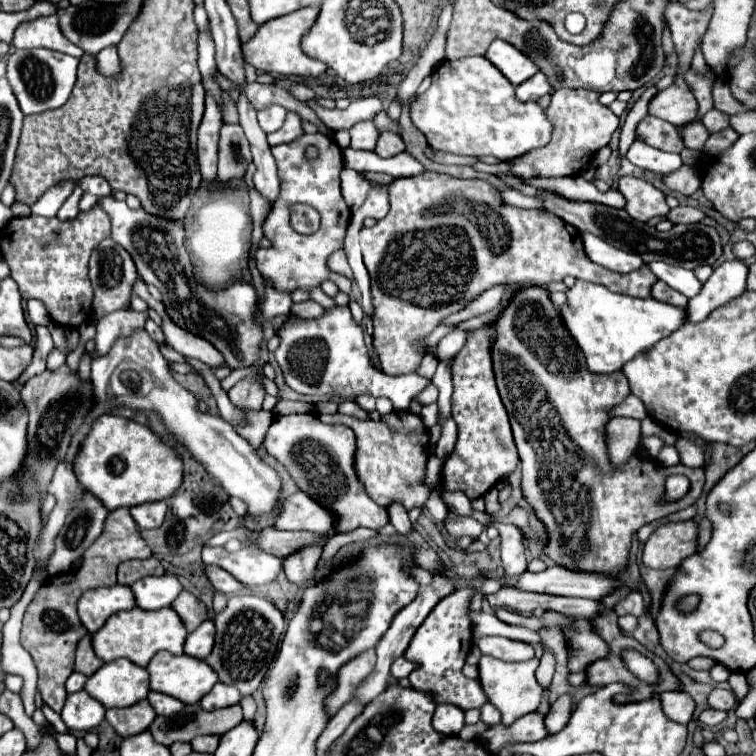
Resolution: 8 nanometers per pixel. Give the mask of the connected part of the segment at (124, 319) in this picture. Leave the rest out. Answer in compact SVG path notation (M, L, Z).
M115 311L107 317L101 317L95 321L97 325L97 337L95 337L95 353L89 354L91 358L105 356L105 353L111 349L113 341L123 333L127 335L129 331L143 327L145 321L149 319L149 313L137 313L137 311Z

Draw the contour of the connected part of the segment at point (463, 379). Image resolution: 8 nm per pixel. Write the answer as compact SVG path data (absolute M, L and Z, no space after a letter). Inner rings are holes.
M471 329L463 349L455 355L453 377L453 419L459 429L459 437L453 453L443 465L443 485L451 491L463 491L471 501L493 489L503 477L515 471L519 463L513 431L507 419L505 405L501 403L489 357L491 331Z

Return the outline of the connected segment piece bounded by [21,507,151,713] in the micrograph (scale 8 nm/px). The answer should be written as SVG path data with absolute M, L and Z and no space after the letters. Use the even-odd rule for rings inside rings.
M121 507L109 513L105 519L103 533L95 539L95 543L87 549L83 565L75 573L63 573L55 575L45 581L45 585L35 593L33 601L29 603L25 617L23 617L23 629L21 629L21 645L33 658L38 671L37 691L53 711L60 713L67 693L65 693L65 681L73 673L70 662L75 659L75 645L77 641L87 633L83 629L83 623L77 617L77 599L81 593L85 593L91 587L105 587L115 585L117 577L117 565L127 559L147 559L151 557L149 547L139 535L139 527L133 523L133 517L129 515L129 509ZM63 660L62 667L59 661Z

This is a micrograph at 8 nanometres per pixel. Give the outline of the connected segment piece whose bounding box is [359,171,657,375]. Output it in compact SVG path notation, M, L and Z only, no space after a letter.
M435 171L395 179L389 187L389 203L391 209L387 217L377 221L373 227L363 227L359 233L363 261L371 275L371 295L375 307L373 343L383 373L387 375L413 373L423 357L415 347L415 341L429 335L441 319L461 311L469 301L495 285L543 287L553 281L563 281L567 275L573 275L575 279L605 285L613 293L629 297L649 297L651 285L657 281L647 265L621 275L591 263L591 259L583 251L581 233L575 227L567 225L561 217L549 211L519 209L507 205L499 197L499 191L483 179L455 179L451 175Z

